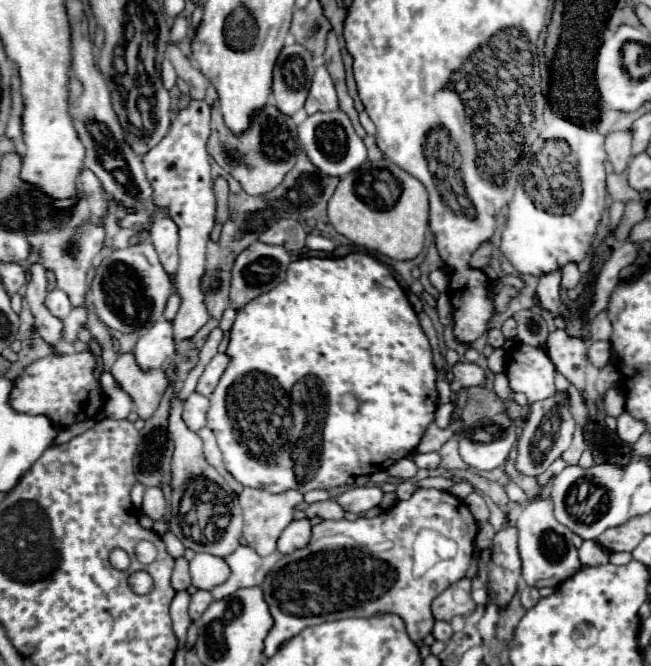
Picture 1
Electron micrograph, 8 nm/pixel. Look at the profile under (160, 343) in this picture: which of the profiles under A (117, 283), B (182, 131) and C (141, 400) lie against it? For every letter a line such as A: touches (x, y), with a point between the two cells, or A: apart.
A: touches (152, 325)
B: touches (172, 333)
C: touches (140, 366)

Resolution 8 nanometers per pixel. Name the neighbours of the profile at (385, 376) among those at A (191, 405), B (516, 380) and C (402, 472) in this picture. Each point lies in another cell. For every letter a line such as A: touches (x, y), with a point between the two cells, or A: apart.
A: touches (207, 411)
B: apart
C: touches (394, 462)

